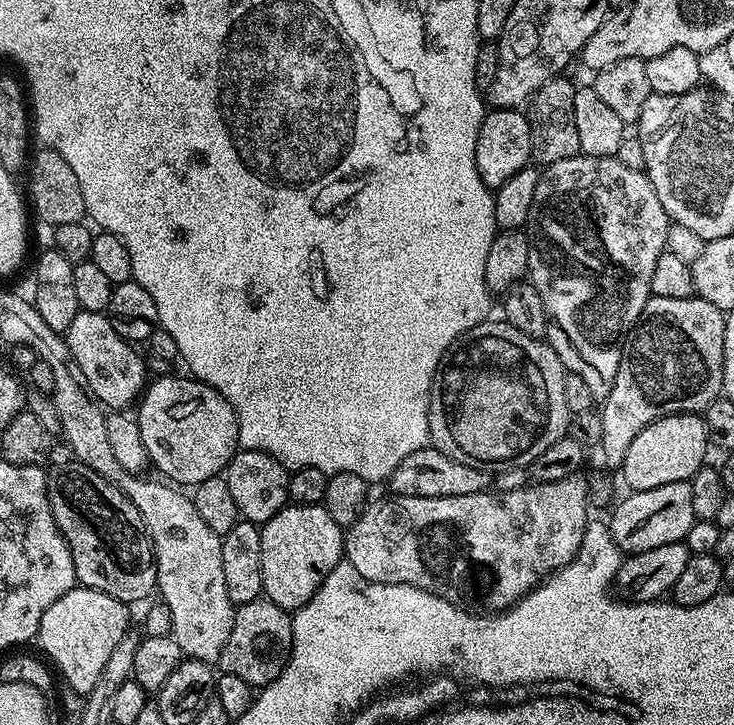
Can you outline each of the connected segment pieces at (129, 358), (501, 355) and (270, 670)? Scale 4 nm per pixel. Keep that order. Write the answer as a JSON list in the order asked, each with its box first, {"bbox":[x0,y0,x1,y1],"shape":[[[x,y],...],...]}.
[{"bbox":[66,310,145,400],"shape":[[[80,310],[66,333],[69,354],[77,368],[75,371],[82,377],[87,391],[104,400],[116,400],[126,395],[135,384],[145,383],[144,364],[139,354],[112,329],[111,323],[113,321],[105,313]]]},{"bbox":[428,322,570,466],"shape":[[[485,322],[475,324],[470,331],[463,332],[444,351],[444,357],[440,359],[438,375],[432,381],[432,393],[428,399],[428,434],[430,444],[431,447],[437,448],[442,454],[454,458],[454,462],[475,464],[477,466],[489,466],[488,464],[521,464],[521,466],[527,466],[534,462],[534,458],[538,458],[538,454],[542,454],[542,450],[546,450],[546,446],[558,442],[561,436],[569,431],[568,419],[570,419],[570,413],[566,406],[566,390],[564,389],[566,369],[558,358],[558,354],[552,349],[552,345],[544,340],[535,340],[526,334],[522,334],[522,330],[518,330],[513,324],[507,322],[499,323],[491,324],[491,322]]]},{"bbox":[218,598,292,690],"shape":[[[261,598],[241,604],[235,609],[232,629],[218,664],[225,673],[236,675],[244,684],[259,690],[280,677],[291,650],[292,616],[272,600]]]}]

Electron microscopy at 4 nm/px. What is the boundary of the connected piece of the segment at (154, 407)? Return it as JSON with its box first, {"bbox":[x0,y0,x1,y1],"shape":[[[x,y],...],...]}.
{"bbox":[140,376,240,486],"shape":[[[164,376],[143,389],[140,440],[153,466],[161,472],[161,477],[177,485],[195,486],[223,473],[238,450],[240,435],[236,425],[236,409],[231,408],[210,385],[201,384],[195,378],[187,379]]]}

